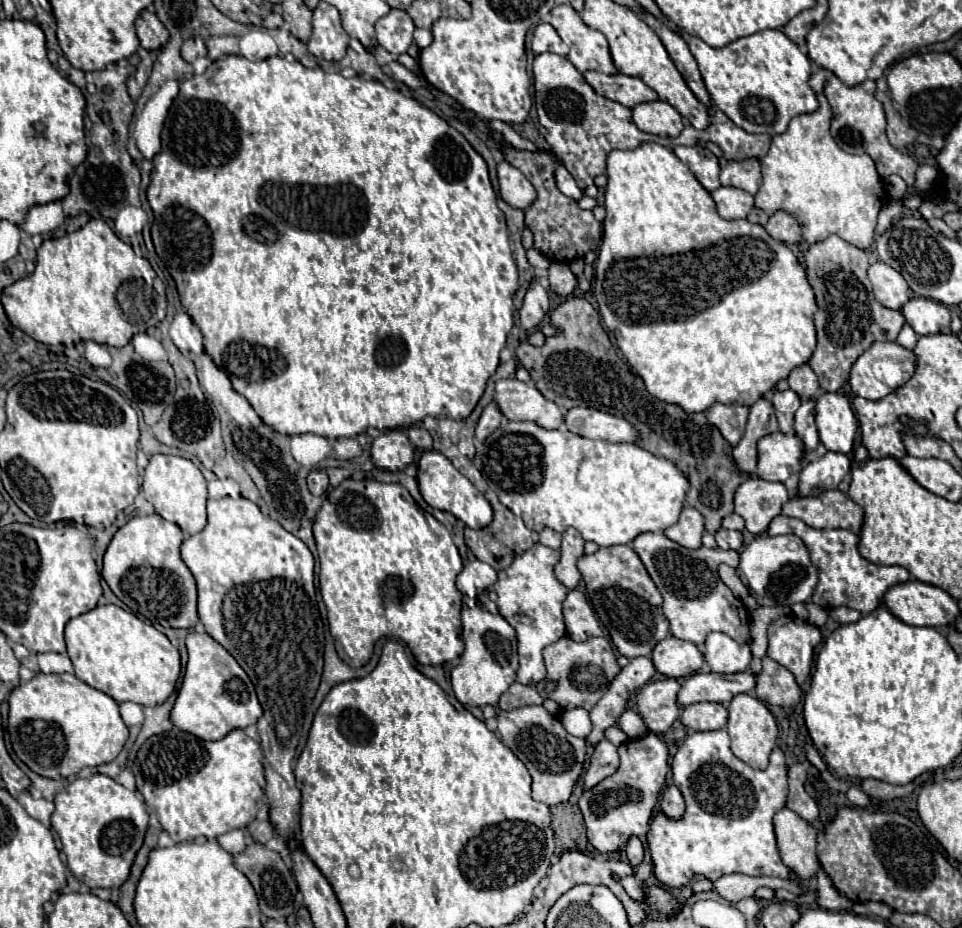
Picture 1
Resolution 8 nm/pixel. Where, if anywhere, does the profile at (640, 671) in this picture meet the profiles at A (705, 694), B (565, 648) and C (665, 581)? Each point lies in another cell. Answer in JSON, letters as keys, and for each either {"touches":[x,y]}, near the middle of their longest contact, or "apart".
{"A":"apart","B":{"touches":[606,691]},"C":"apart"}

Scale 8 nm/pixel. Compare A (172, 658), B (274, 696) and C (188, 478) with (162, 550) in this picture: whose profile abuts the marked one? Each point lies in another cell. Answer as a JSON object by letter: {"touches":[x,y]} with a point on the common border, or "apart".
{"A":{"touches":[142,618]},"B":{"touches":[193,577]},"C":{"touches":[173,523]}}

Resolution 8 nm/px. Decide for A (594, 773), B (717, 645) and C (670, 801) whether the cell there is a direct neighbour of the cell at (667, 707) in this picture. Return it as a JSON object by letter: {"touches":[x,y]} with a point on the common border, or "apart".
{"A":"apart","B":"apart","C":"apart"}

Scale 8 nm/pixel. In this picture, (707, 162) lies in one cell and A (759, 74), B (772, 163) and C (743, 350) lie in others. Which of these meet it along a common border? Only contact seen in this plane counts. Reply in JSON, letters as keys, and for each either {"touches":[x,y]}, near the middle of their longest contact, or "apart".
{"A":"apart","B":"apart","C":{"touches":[690,170]}}

